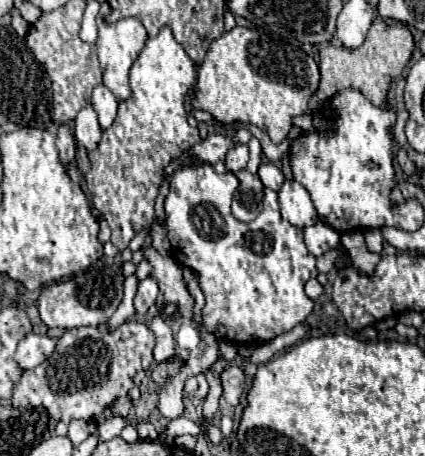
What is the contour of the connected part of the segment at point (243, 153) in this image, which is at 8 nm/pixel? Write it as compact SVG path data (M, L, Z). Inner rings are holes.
M234 145L232 149L228 149L224 163L230 171L242 171L248 163L248 147L246 145Z

